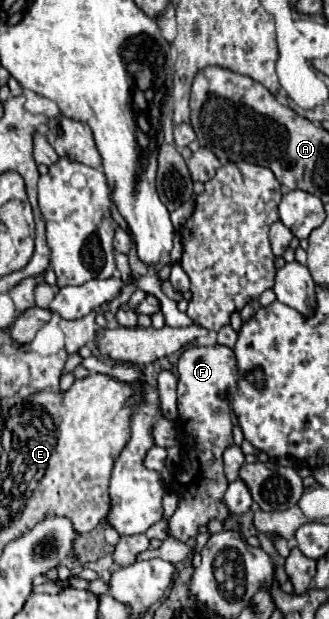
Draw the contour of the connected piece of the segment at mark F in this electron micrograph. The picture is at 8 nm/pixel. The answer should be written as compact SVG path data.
M220 343L212 347L192 345L184 349L178 359L178 419L182 433L190 435L192 439L192 445L186 445L184 449L188 465L178 467L176 477L168 485L170 491L178 493L178 509L168 521L168 533L178 541L196 537L200 527L206 527L212 519L224 523L230 517L224 503L228 481L222 467L222 453L232 445L230 397L236 391L238 375L240 369L234 351Z

